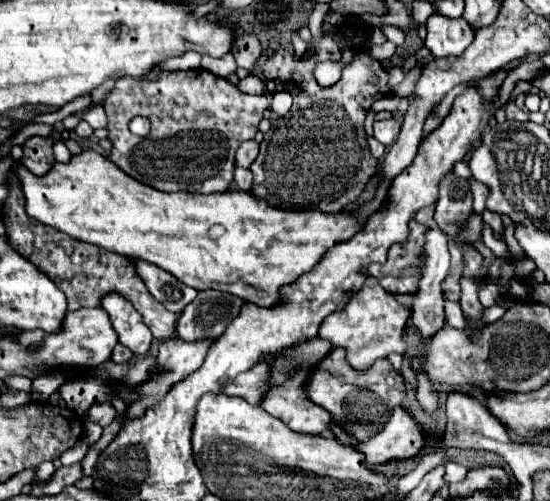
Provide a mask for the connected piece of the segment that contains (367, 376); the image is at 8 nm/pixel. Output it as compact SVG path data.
M343 347L333 349L333 353L327 355L319 363L313 375L309 375L307 381L307 395L313 403L327 409L355 441L369 439L379 431L379 427L391 417L391 411L403 403L405 397L405 381L403 375L393 369L389 359L377 359L367 369L353 369L347 363L347 351Z

